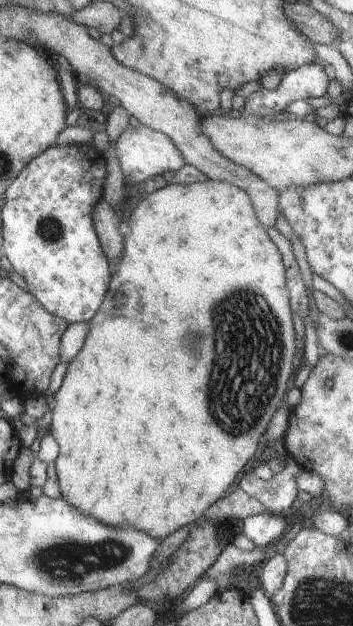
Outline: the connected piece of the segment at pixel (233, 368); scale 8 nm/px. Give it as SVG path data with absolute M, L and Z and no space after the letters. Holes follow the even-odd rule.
M208 180L204 182L195 182L193 184L177 184L170 183L165 187L154 191L151 194L146 194L146 199L140 201L134 207L134 210L128 218L125 228L127 229L126 245L124 255L118 261L116 269L114 270L113 281L110 282L109 293L106 294L105 302L102 303L100 311L88 322L89 332L82 346L82 349L76 354L74 359L71 359L67 374L64 381L60 386L60 389L54 395L53 418L50 433L54 436L56 443L59 445L59 454L55 461L55 467L57 468L57 476L60 480L62 498L70 502L75 508L78 508L82 513L87 516L93 517L95 520L101 521L103 524L118 526L130 526L136 528L138 531L146 532L157 540L163 540L170 537L174 532L181 530L182 528L194 524L198 519L202 519L206 511L210 506L213 506L220 497L224 497L224 493L230 489L230 485L236 481L236 477L246 469L248 461L254 457L258 445L260 445L260 439L262 439L262 433L266 431L270 419L274 417L276 409L280 407L282 399L284 399L284 393L286 393L286 387L288 387L288 381L294 373L294 362L296 357L296 345L294 345L294 325L292 325L292 310L290 303L288 303L288 289L286 289L286 283L284 283L284 263L282 263L282 257L280 257L280 250L274 245L273 241L270 241L268 233L264 231L264 227L258 223L259 219L256 219L256 208L252 197L247 191L242 188L236 187L228 182L221 182L218 180ZM226 301L226 313L216 313L218 309L222 309L222 303Z

